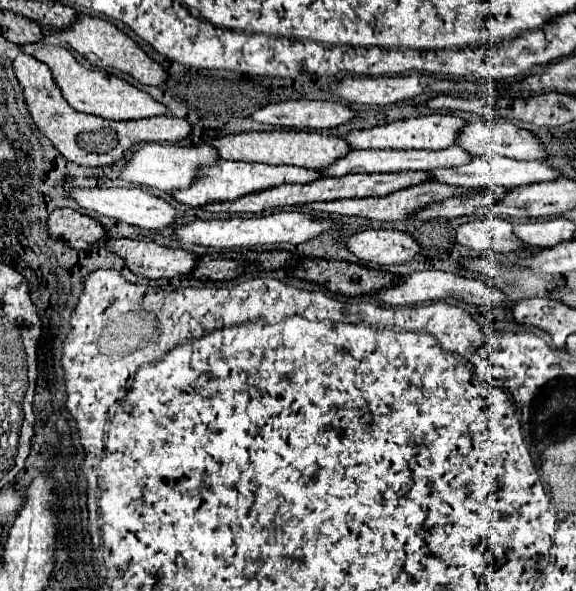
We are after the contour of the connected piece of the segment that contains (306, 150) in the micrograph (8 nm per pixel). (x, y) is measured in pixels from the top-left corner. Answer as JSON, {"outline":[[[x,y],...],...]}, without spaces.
{"outline":[[[275,130],[275,132],[241,132],[227,134],[209,142],[217,148],[221,160],[241,160],[241,162],[263,162],[263,164],[293,164],[303,168],[325,168],[337,158],[349,152],[343,138],[325,136],[321,132],[293,132],[293,130]]]}

